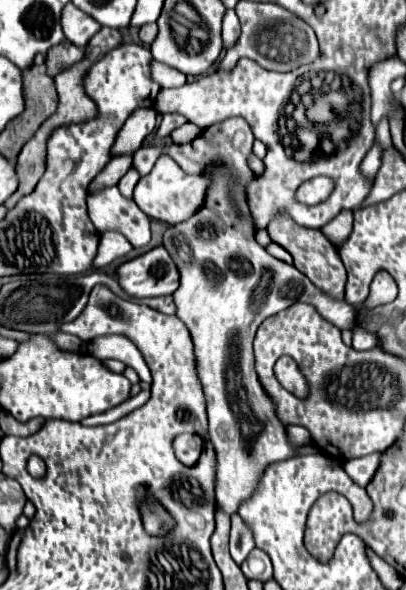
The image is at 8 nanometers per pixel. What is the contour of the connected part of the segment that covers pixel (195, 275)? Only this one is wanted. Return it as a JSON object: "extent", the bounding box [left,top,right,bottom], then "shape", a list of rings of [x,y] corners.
{"extent":[133,118,355,564],"shape":[[[227,118],[221,124],[213,124],[201,132],[193,142],[183,145],[172,143],[169,146],[142,146],[135,152],[133,166],[139,170],[141,176],[147,176],[155,164],[155,160],[161,154],[169,154],[187,174],[205,174],[209,178],[205,202],[201,210],[197,210],[189,220],[169,226],[163,234],[163,246],[169,250],[173,262],[179,268],[181,274],[181,286],[175,290],[175,306],[177,316],[187,324],[193,342],[195,342],[195,358],[197,358],[197,370],[203,384],[206,411],[209,414],[209,438],[217,452],[217,506],[233,516],[231,518],[231,556],[237,564],[243,564],[249,552],[255,548],[253,534],[245,526],[245,522],[237,516],[239,504],[249,500],[253,492],[257,490],[257,484],[265,472],[265,468],[273,462],[281,462],[287,458],[297,456],[297,446],[289,442],[287,438],[287,426],[277,416],[277,406],[273,404],[273,398],[261,388],[261,382],[257,380],[255,372],[255,356],[253,356],[253,340],[259,324],[285,308],[289,308],[295,302],[307,302],[317,308],[317,312],[337,328],[353,328],[355,316],[353,308],[347,302],[339,302],[329,298],[325,292],[321,292],[317,286],[311,284],[307,276],[303,276],[295,266],[285,264],[277,258],[273,258],[257,240],[255,240],[255,222],[247,204],[247,184],[255,178],[253,170],[249,168],[249,156],[253,148],[253,132],[249,124],[243,118]]]}

